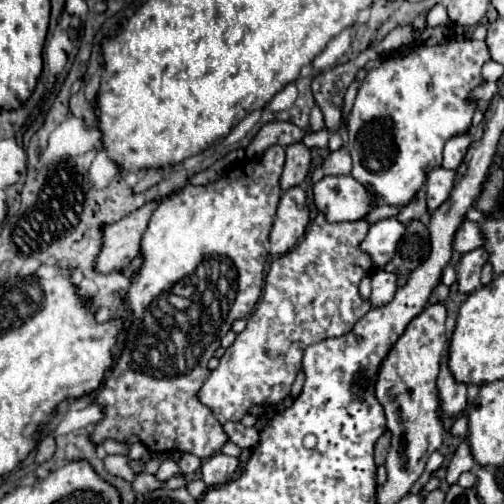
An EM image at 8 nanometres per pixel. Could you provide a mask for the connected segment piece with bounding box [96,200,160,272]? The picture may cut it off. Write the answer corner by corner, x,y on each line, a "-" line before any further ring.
160,200
146,202
136,212
128,214
120,222
106,226
104,230
104,246
96,260
96,268
100,272
112,272
114,268
126,268
138,254
142,234
148,226
152,212
158,208

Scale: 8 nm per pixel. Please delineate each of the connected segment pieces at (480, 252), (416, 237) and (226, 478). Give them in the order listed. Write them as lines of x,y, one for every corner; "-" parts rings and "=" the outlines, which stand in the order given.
484,248
472,250
470,254
464,254
458,264
458,290
468,294
480,288
480,274
482,266
488,262
488,252
=
414,220
408,224
406,234
398,246
398,254
384,266
386,272
398,276
398,284
404,284
408,274
418,268
430,254
430,234
428,228
=
218,452
202,464
202,480
208,486
222,486
232,480
236,468
238,468
238,458

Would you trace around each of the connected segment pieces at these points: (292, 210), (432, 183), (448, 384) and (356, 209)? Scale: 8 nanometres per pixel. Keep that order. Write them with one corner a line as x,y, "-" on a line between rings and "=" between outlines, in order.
294,186
286,190
278,204
278,214
270,232
270,254
282,256
304,236
310,222
306,190
=
438,168
428,174
426,194
428,194
428,212
430,214
434,210
438,210
448,200
452,186
454,186
454,172
452,170
=
448,354
442,358
440,374
438,374
438,392
442,402
442,414
456,418
466,408
466,384
458,382
448,368
=
326,176
314,186
314,202
330,222
354,222
374,208
370,192
352,176

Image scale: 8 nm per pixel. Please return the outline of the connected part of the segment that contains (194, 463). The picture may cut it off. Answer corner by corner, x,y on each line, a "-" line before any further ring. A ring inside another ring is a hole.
184,454
184,456
182,456
182,460
178,462
180,472
182,472
184,476
188,476
188,474
196,472
196,470
200,468
200,464
202,464
202,460
200,460
198,456
194,456
194,454

